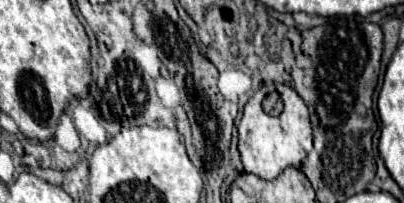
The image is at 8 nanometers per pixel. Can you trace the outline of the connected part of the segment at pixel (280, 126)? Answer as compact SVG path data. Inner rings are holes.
M266 84L248 100L248 104L244 106L244 116L238 124L238 134L240 134L238 150L243 169L264 180L274 180L288 166L300 168L300 162L313 149L309 110L302 102L302 98L286 84ZM272 90L276 90L284 102L284 110L280 112L280 116L268 116L262 110L262 100Z

